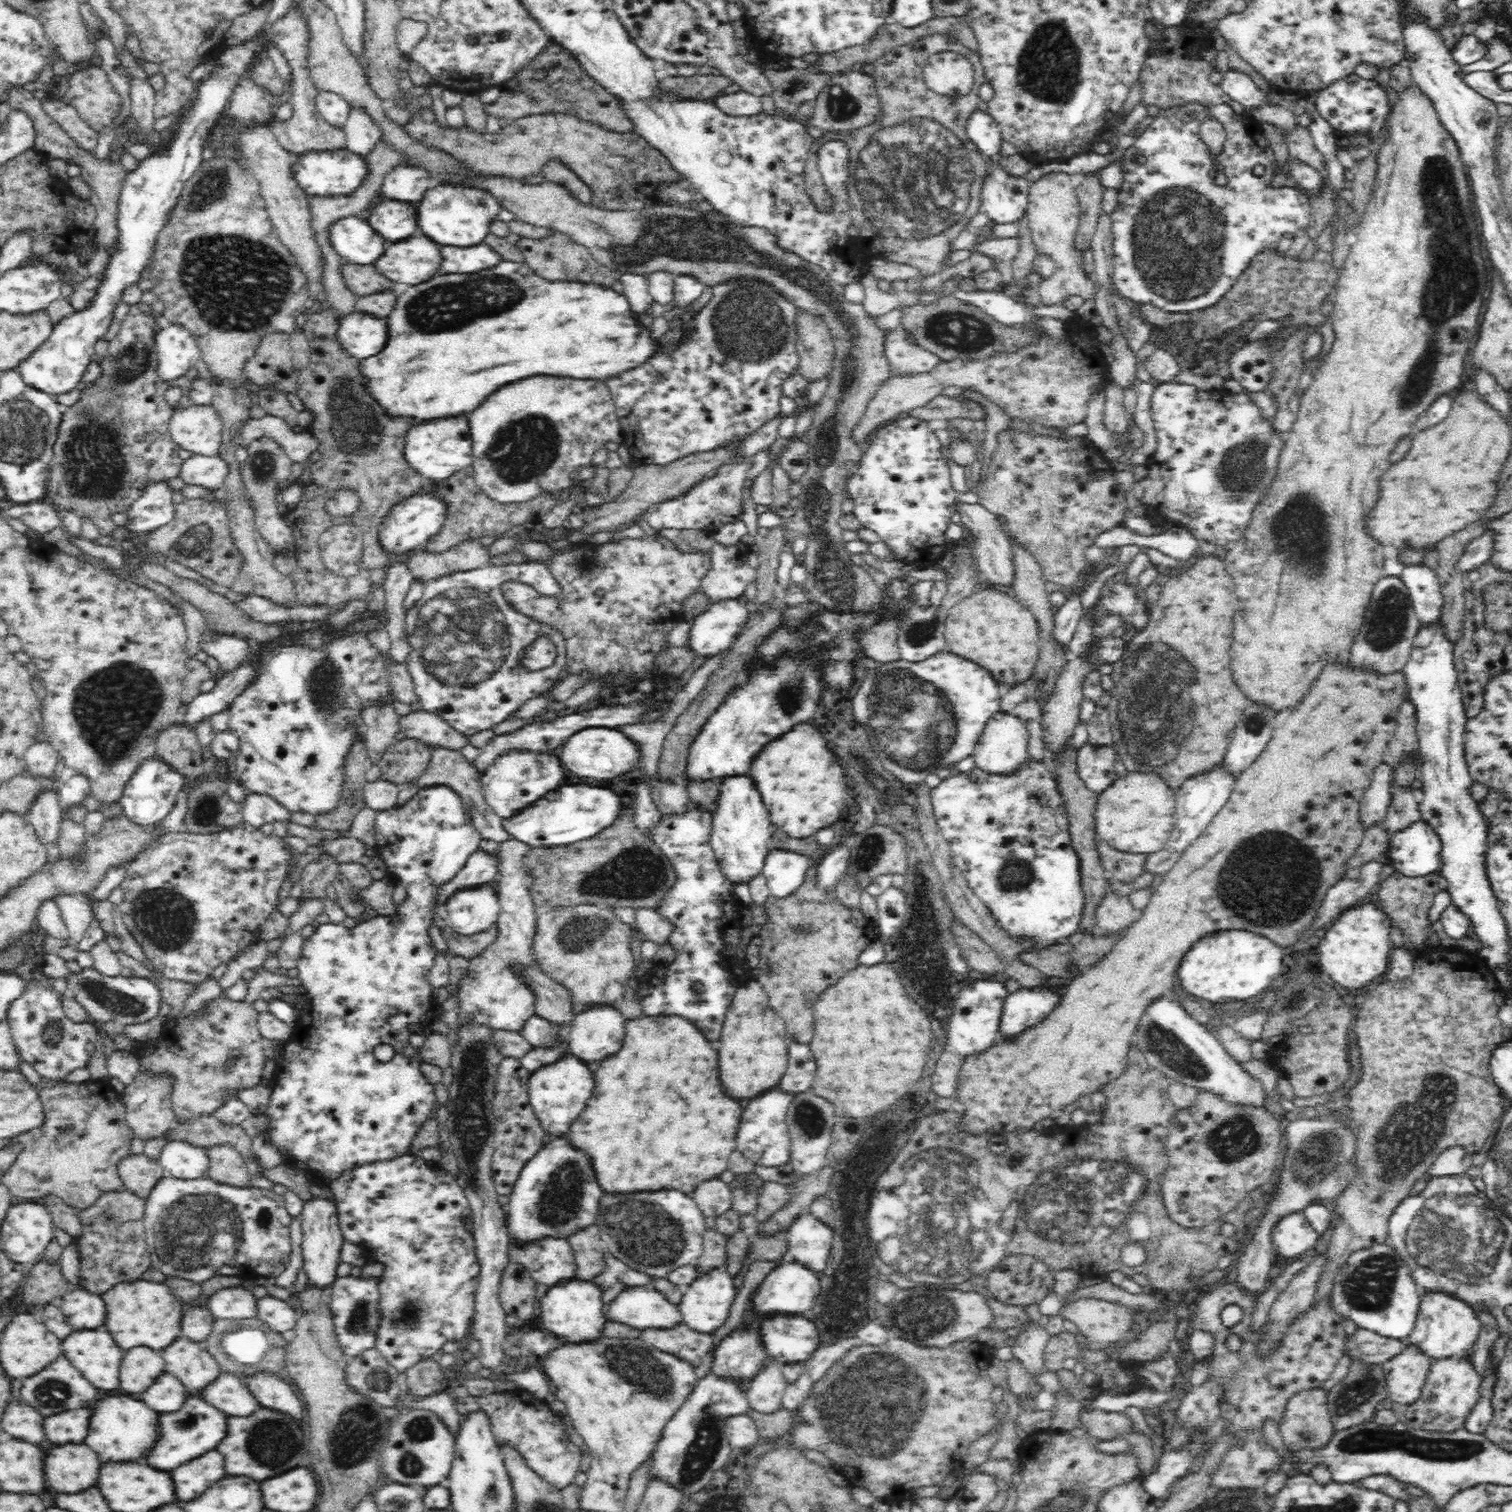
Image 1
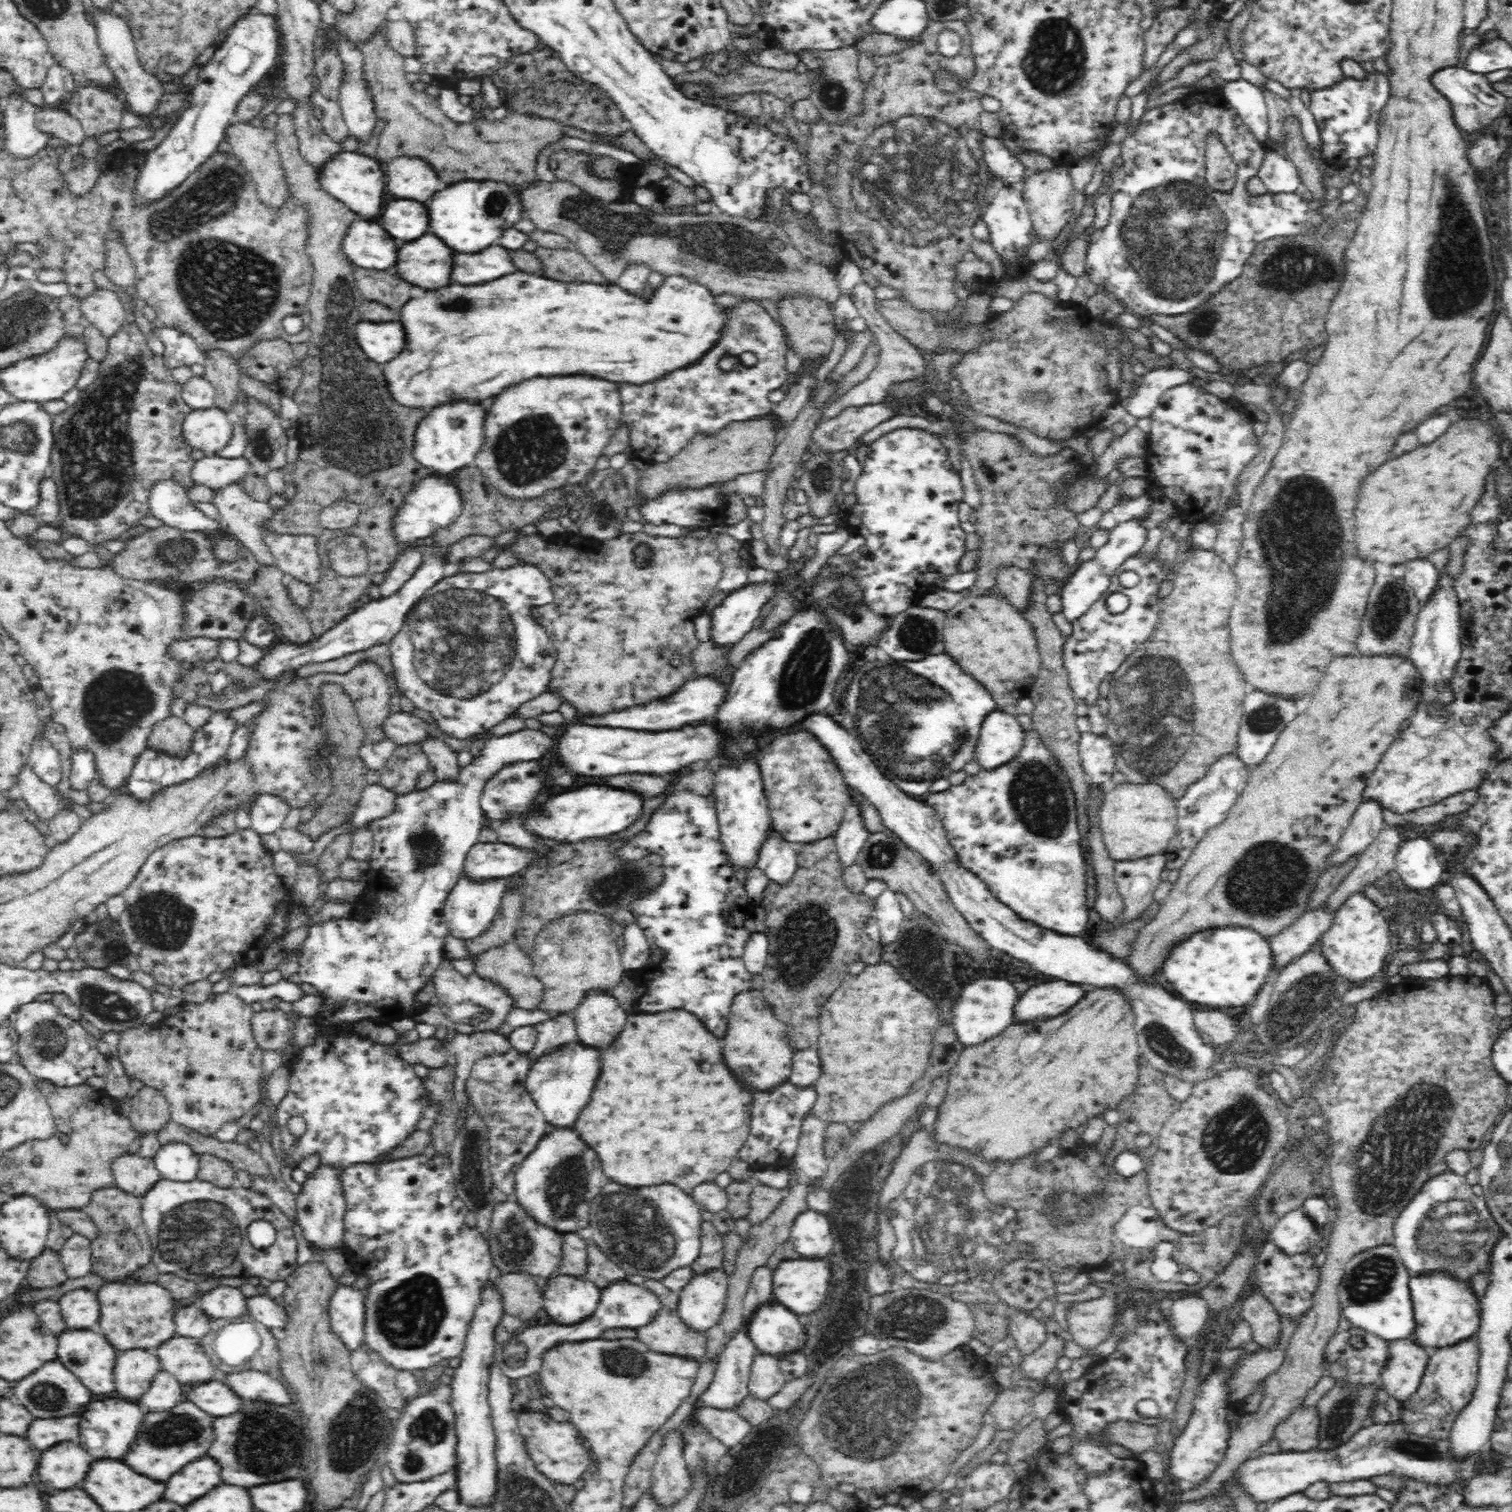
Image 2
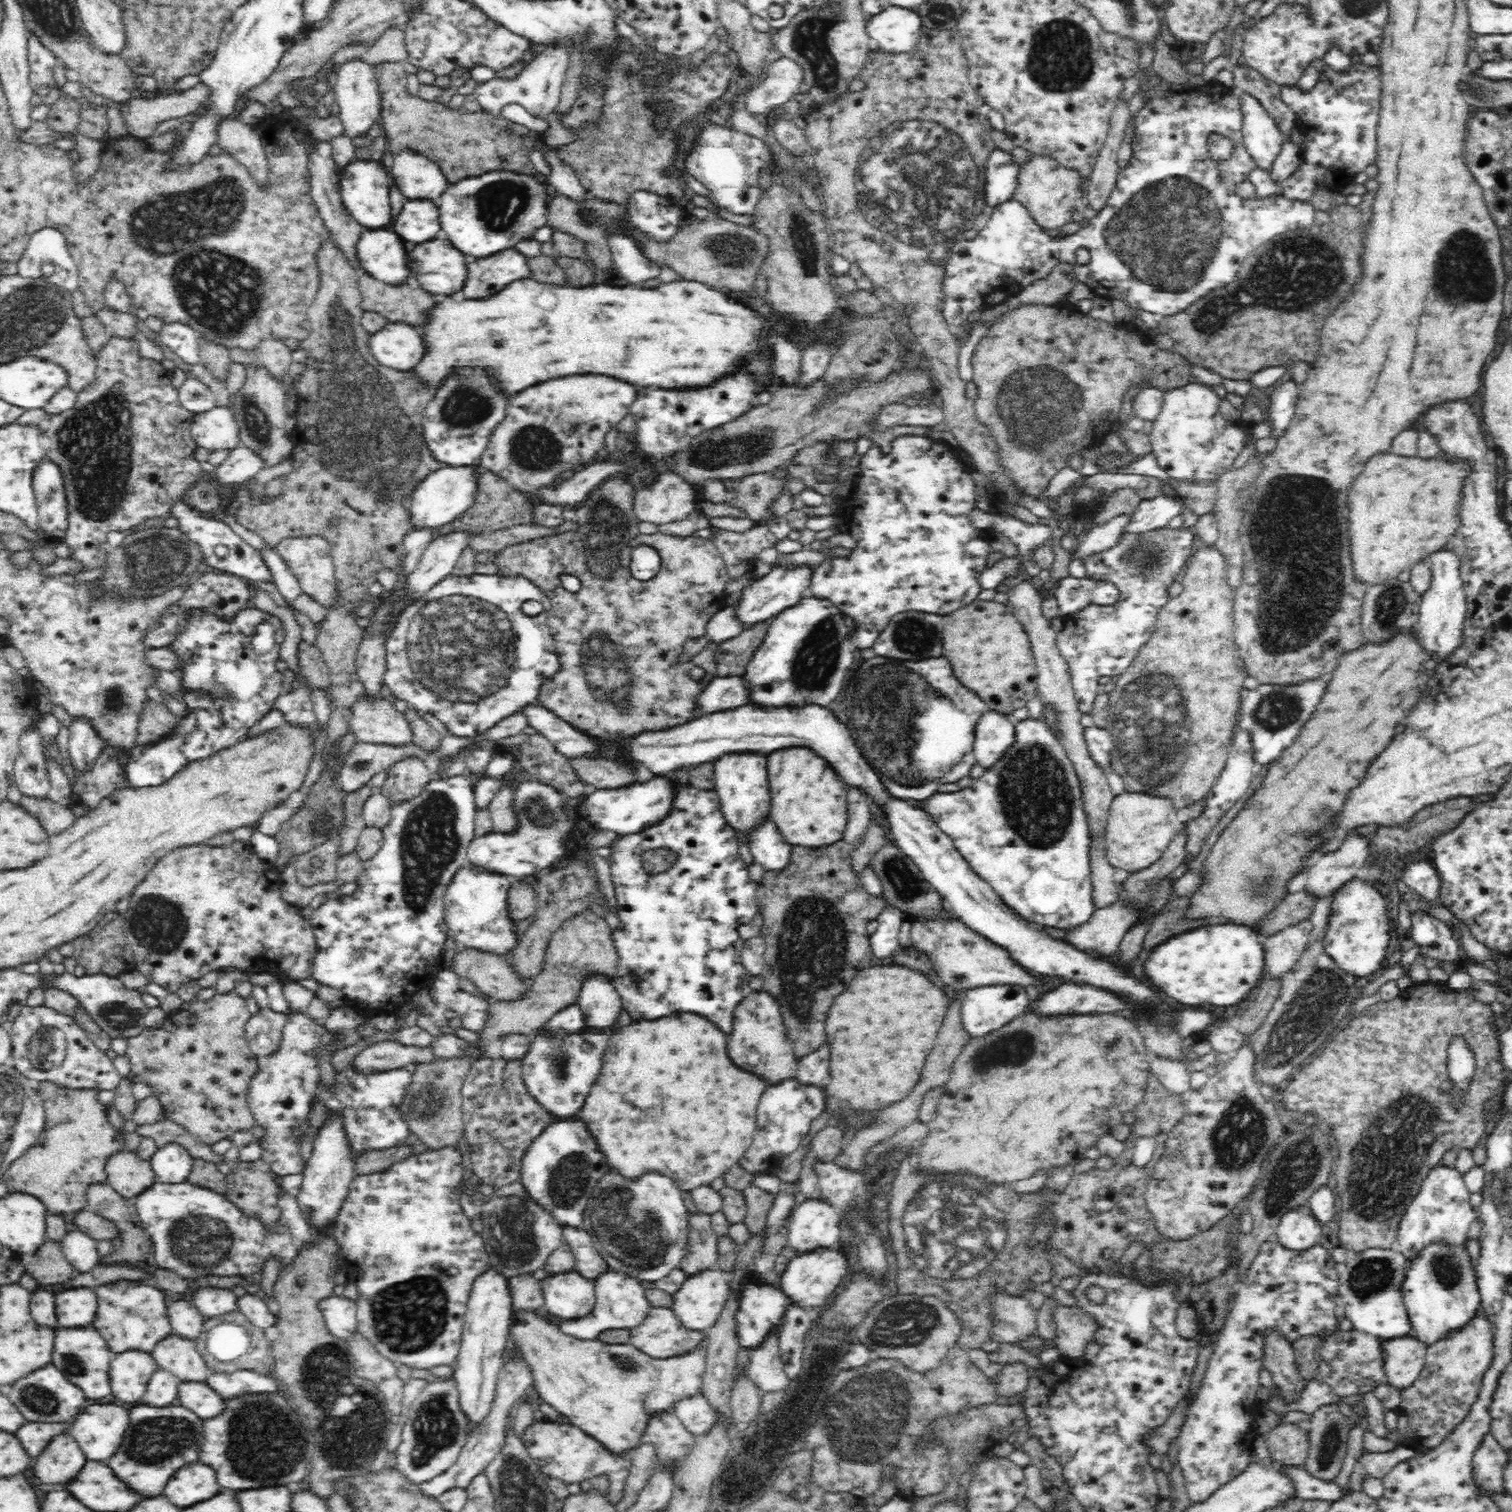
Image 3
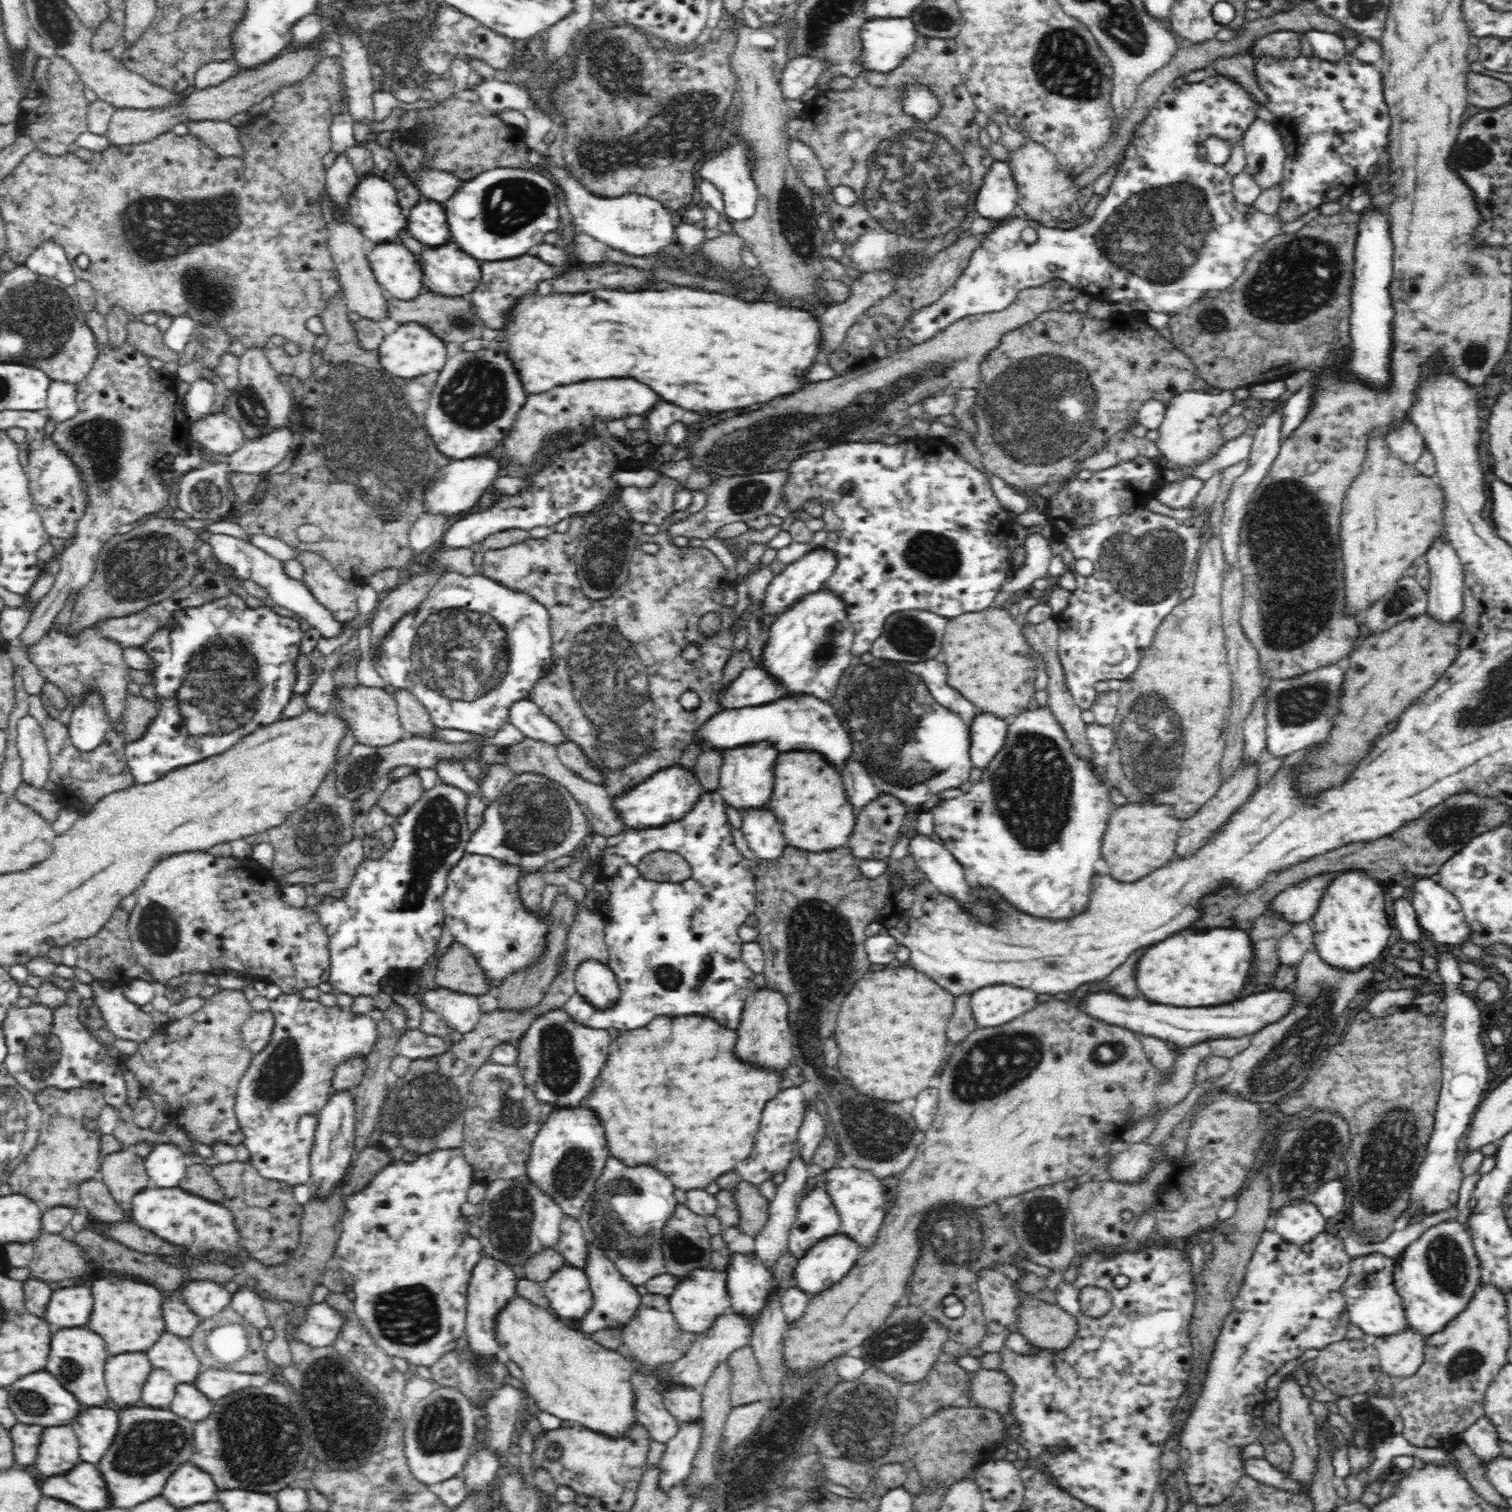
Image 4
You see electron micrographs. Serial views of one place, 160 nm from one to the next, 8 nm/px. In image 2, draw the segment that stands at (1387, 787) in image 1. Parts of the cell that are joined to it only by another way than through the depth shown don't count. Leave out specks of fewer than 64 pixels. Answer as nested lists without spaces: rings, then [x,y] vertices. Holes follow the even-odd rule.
[[[1371,797],[1360,802],[1350,826],[1346,828],[1342,844],[1332,854],[1331,866],[1345,862],[1350,854],[1365,851],[1386,824],[1386,807],[1382,799]]]

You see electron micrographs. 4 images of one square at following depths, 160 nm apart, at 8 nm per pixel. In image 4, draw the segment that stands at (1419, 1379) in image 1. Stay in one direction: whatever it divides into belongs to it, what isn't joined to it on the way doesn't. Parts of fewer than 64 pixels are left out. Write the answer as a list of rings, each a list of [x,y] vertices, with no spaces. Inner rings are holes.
[[[1409,1328],[1402,1334],[1375,1337],[1372,1344],[1378,1350],[1381,1369],[1397,1379],[1413,1377],[1425,1359],[1425,1340],[1422,1334]]]

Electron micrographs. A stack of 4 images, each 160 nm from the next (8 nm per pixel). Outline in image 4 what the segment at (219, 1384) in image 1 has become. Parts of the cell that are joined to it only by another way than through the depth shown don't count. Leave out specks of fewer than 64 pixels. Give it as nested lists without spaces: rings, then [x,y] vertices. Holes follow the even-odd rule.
[[[179,1383],[175,1397],[168,1408],[176,1414],[182,1415],[182,1418],[188,1418],[192,1423],[198,1423],[210,1416],[212,1402],[211,1398],[196,1388],[195,1383]]]

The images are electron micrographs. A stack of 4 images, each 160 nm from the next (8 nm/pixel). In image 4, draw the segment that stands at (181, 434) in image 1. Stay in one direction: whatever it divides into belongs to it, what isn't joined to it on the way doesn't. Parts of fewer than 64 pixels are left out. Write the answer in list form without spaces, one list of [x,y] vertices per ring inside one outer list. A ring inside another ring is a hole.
[[[223,410],[191,421],[190,434],[200,449],[219,454],[232,454],[247,441],[240,425],[229,414],[224,414]]]

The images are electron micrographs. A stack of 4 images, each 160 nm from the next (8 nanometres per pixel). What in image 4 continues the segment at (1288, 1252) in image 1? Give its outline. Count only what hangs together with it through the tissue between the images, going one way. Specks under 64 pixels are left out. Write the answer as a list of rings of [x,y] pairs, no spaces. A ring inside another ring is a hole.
[[[1304,1200],[1280,1209],[1274,1232],[1288,1245],[1308,1245],[1324,1232],[1326,1219],[1314,1204]]]

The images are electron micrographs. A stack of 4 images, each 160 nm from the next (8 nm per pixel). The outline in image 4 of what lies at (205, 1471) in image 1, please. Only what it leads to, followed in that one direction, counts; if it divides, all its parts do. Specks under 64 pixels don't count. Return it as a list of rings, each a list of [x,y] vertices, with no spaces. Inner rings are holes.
[[[186,1464],[174,1470],[174,1474],[168,1478],[168,1484],[164,1486],[162,1496],[170,1500],[172,1506],[186,1508],[214,1500],[218,1496],[218,1488],[208,1472]]]

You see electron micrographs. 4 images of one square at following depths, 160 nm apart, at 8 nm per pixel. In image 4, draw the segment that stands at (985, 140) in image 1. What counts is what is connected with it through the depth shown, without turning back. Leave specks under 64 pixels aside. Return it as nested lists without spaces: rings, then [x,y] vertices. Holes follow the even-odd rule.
[[[1008,160],[992,162],[977,193],[975,208],[986,219],[1006,218],[1018,209],[1017,186]]]

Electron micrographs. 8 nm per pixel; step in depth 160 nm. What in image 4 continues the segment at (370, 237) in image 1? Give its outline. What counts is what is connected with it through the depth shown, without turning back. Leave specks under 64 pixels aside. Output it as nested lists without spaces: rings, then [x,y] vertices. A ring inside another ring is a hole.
[[[398,240],[374,242],[365,255],[374,280],[387,294],[412,298],[424,290],[415,254]]]

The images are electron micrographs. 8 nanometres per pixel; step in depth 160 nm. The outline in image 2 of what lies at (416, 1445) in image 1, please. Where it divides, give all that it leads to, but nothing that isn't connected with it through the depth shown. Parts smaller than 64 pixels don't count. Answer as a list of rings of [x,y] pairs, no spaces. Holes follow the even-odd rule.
[[[440,1385],[429,1392],[420,1393],[402,1407],[383,1457],[383,1464],[390,1468],[397,1482],[429,1481],[454,1469],[455,1418],[448,1400],[451,1400],[451,1387]]]

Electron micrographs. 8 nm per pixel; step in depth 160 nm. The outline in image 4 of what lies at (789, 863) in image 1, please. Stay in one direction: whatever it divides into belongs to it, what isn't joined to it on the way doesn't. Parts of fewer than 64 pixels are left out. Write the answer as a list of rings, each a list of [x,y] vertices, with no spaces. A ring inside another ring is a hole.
[[[766,810],[742,813],[741,832],[752,852],[762,861],[777,861],[785,854],[787,842],[782,838],[780,822]]]

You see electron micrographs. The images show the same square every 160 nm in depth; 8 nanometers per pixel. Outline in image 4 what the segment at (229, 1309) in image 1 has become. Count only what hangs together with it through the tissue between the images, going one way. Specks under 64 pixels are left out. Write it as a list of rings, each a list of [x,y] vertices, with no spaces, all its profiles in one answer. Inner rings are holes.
[[[211,1281],[192,1282],[184,1288],[184,1300],[190,1309],[202,1320],[222,1312],[232,1302],[233,1295],[224,1288]]]

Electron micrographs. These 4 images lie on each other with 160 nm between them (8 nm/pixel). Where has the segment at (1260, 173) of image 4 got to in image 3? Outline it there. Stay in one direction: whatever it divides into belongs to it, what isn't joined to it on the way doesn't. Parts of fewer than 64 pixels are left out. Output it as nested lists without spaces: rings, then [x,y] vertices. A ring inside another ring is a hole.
[[[1235,86],[1230,88],[1229,94],[1234,95],[1235,100],[1238,101],[1240,113],[1242,113],[1243,137],[1246,148],[1253,155],[1254,160],[1260,168],[1271,168],[1271,164],[1279,154],[1281,143],[1285,141],[1283,136],[1280,135],[1275,121],[1271,118],[1266,107],[1261,103],[1261,99],[1256,95],[1252,95],[1249,91],[1238,89]]]

